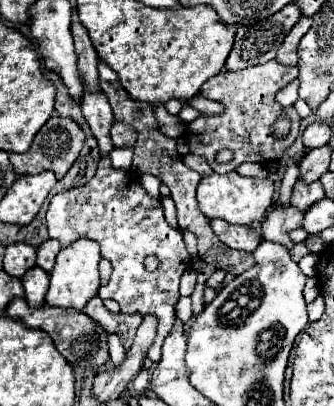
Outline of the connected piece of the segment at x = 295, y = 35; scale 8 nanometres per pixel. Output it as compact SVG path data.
M304 16L300 18L300 22L290 30L290 34L286 36L286 40L282 42L282 46L278 48L278 54L276 54L276 62L278 64L284 64L284 66L294 66L298 62L298 42L302 40L302 36L308 32L308 28L312 26L312 18Z

